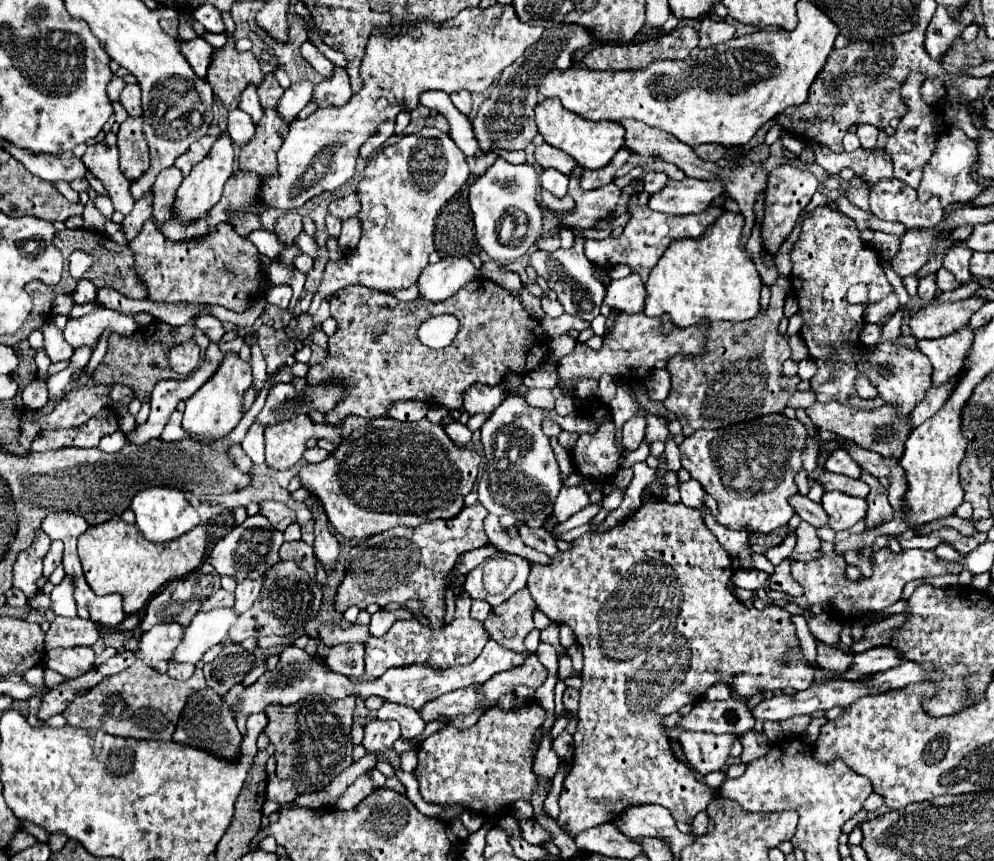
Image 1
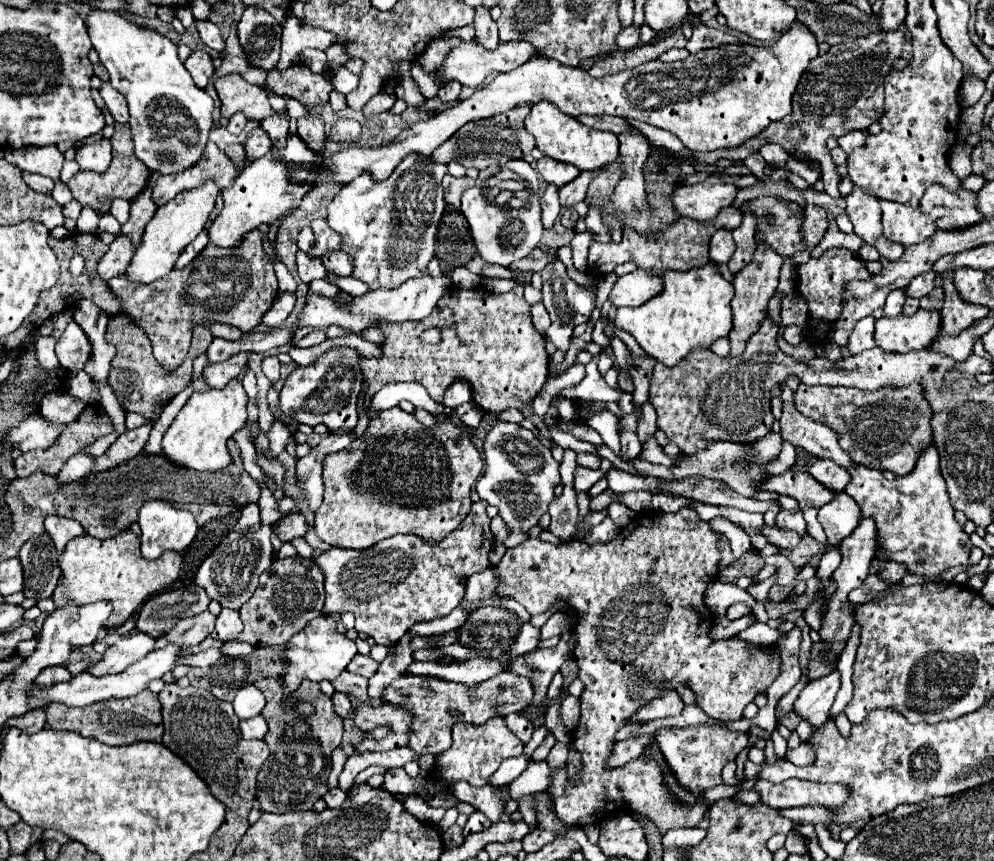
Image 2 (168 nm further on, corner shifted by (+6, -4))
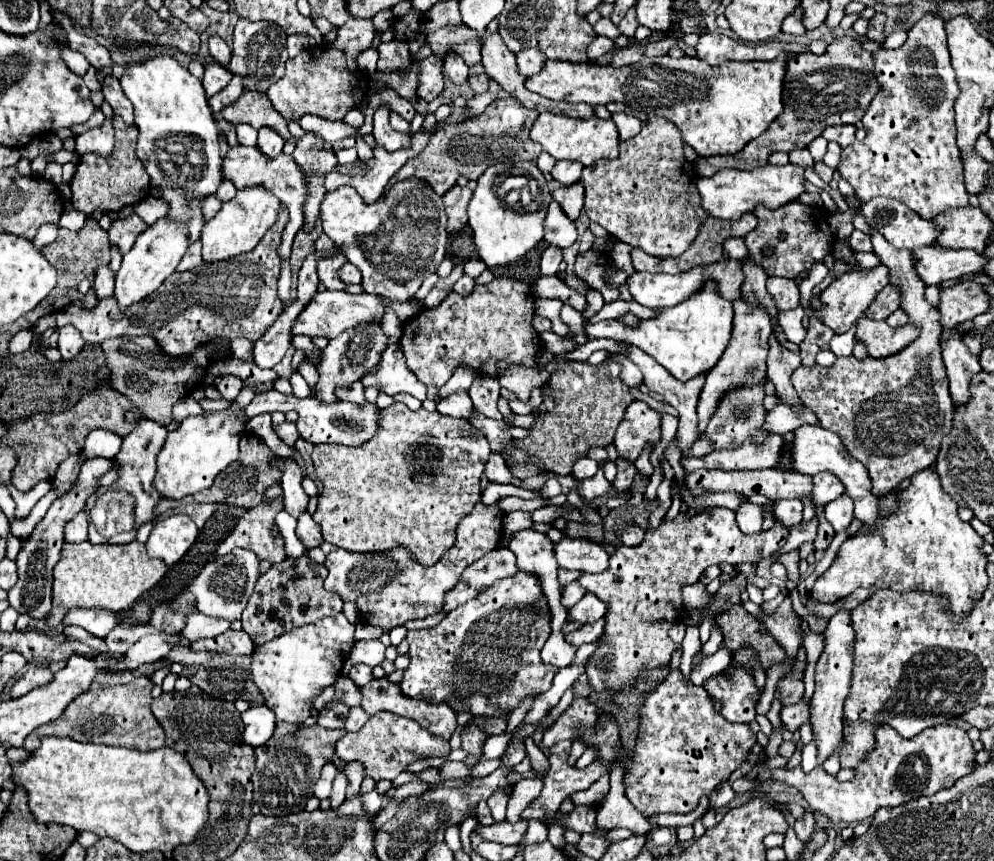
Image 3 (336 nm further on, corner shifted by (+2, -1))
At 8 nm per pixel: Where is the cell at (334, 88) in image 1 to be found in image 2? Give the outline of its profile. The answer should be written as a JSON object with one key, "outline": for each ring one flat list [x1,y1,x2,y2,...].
{"outline":[[318,116,310,118,300,118,298,120,298,136,300,140,316,154,322,152,326,144,326,134,324,134,324,122]]}

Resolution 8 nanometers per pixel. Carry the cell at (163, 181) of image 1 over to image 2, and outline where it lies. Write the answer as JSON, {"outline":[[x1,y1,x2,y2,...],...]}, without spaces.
{"outline":[[152,182,146,186,146,190,144,190,140,196,136,196,136,198,132,200,130,220,120,228,120,232,122,232,124,236,128,236,134,246,140,244,140,238,142,238,142,232,144,232,146,224,150,222,150,218,152,218,154,212,158,210,158,206,154,204,150,192,152,192]]}

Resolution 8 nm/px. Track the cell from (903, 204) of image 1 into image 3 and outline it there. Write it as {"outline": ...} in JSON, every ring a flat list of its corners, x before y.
{"outline":[[876,197,874,201,862,203,860,211,868,225,876,227,898,249,914,251,938,239,938,225,932,219,918,217,918,213,896,199]]}

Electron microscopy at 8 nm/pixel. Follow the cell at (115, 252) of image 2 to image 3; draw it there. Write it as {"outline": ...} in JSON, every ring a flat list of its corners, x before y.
{"outline":[[100,265,96,269,96,281,94,281,94,289,96,289,96,295,98,299,104,299,104,297,110,297,114,293,114,277,116,273,108,267,108,265]]}

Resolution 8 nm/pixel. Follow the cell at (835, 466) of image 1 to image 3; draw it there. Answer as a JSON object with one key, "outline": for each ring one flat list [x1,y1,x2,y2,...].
{"outline":[[818,473,818,475,814,475,812,493,814,493,814,503,826,505,826,503,838,499,844,493,844,489,842,489,842,483,836,477,832,477,832,473]]}

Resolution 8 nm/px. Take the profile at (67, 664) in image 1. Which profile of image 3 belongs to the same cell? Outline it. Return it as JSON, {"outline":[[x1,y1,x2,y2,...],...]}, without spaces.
{"outline":[[30,665,26,669,26,673,12,685,12,697,22,697,26,695,30,689,42,687,50,683,50,677,54,677,54,673,48,667,40,667,40,665]]}

